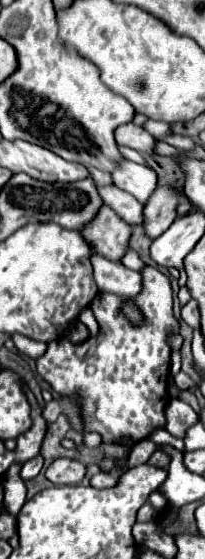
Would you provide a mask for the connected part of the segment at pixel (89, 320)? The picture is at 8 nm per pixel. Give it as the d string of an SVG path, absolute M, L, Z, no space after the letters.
M90 308L84 309L79 316L79 321L87 326L90 337L95 336L99 331L99 325Z

